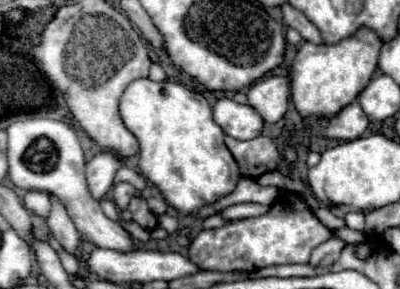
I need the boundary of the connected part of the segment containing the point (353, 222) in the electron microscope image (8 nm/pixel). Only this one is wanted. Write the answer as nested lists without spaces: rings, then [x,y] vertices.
[[[349,212],[345,218],[346,226],[356,231],[363,231],[365,227],[365,215],[360,212]]]

